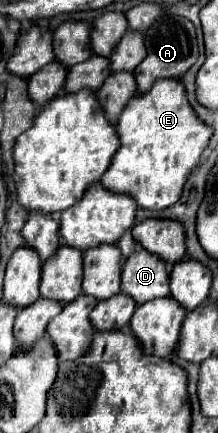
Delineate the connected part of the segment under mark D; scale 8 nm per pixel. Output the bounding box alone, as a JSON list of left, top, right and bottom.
[121,248,169,304]

